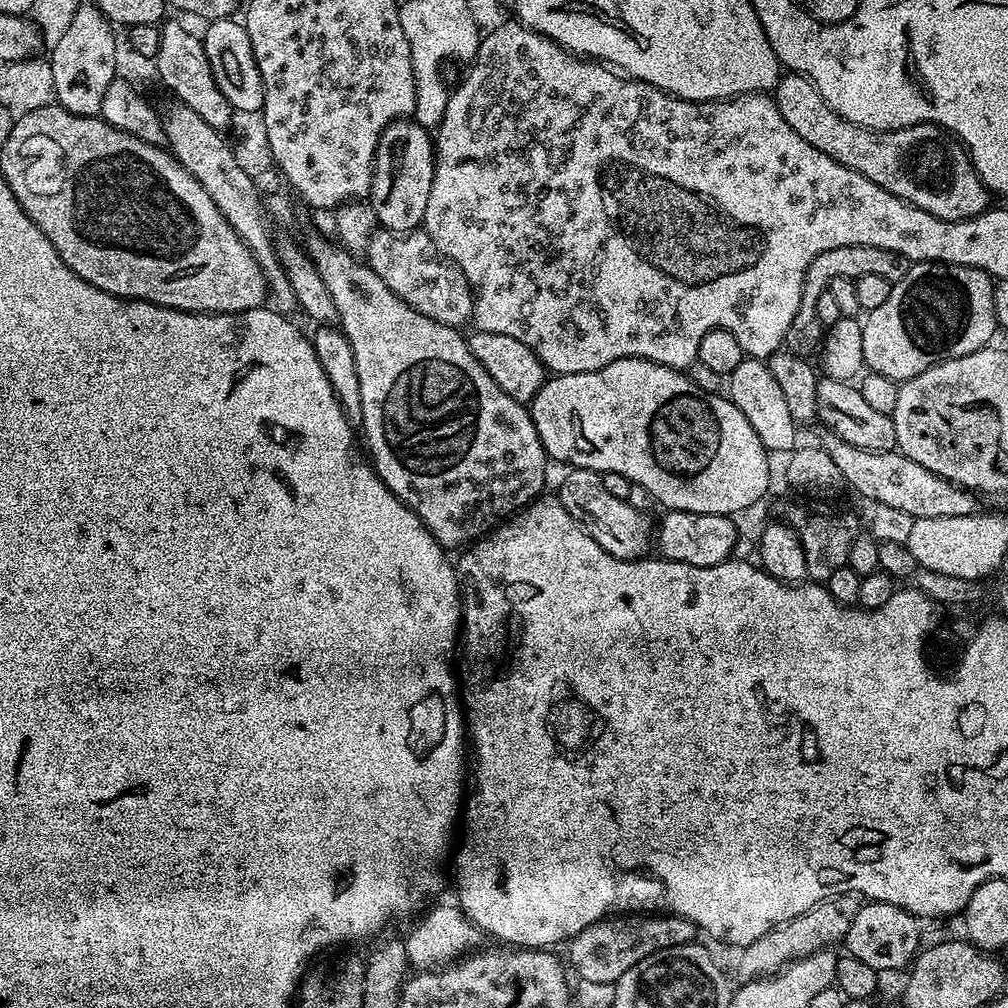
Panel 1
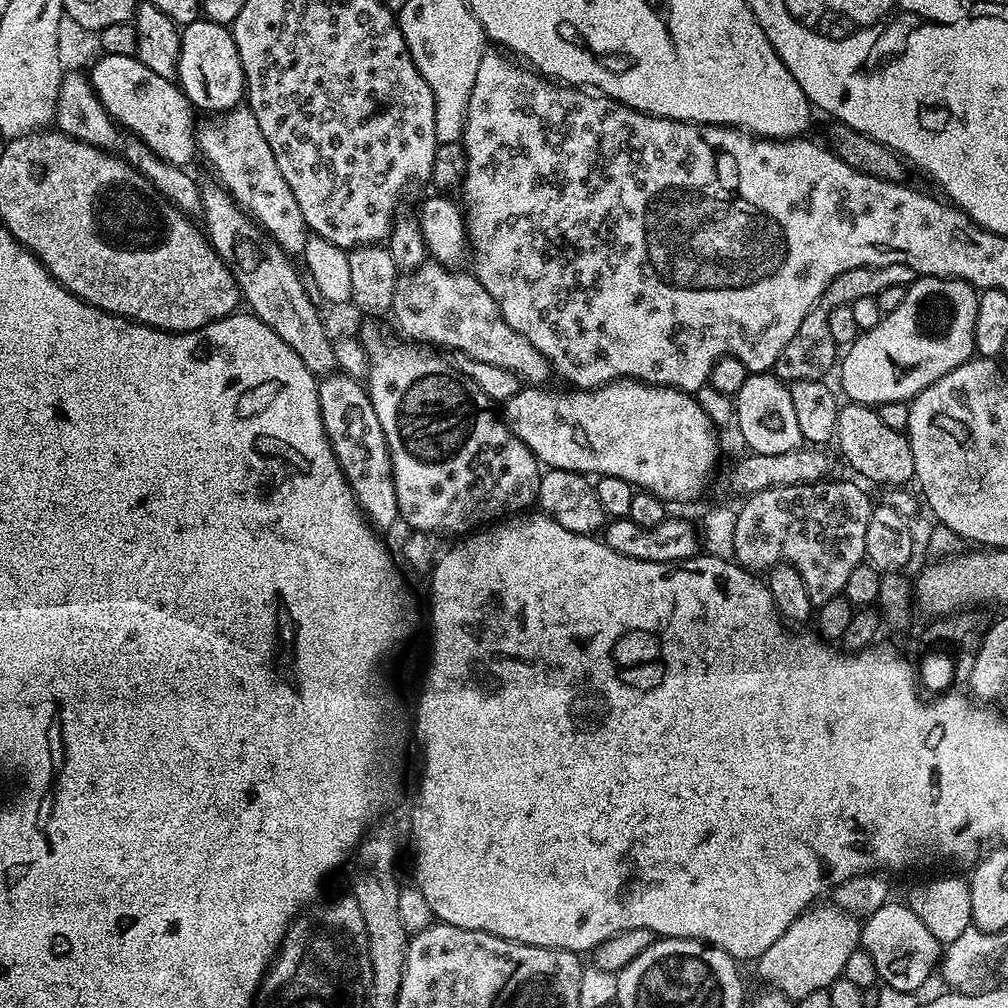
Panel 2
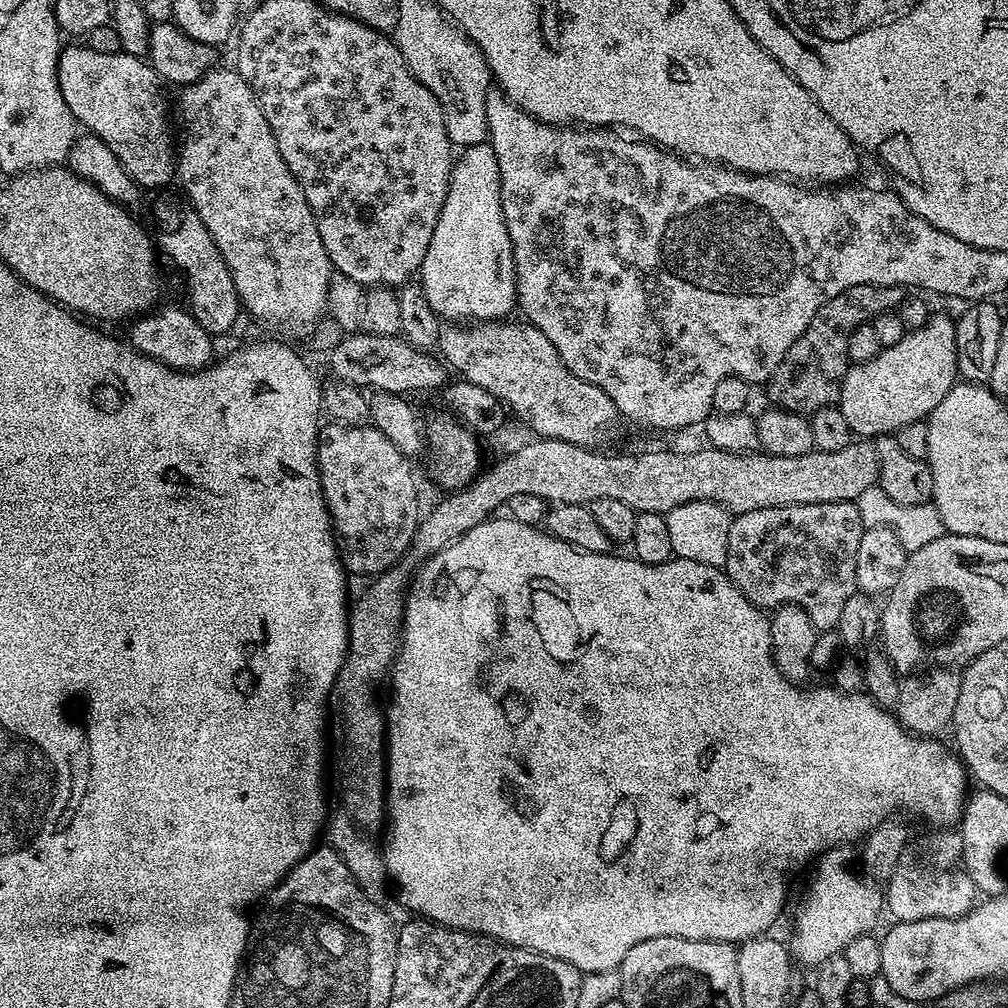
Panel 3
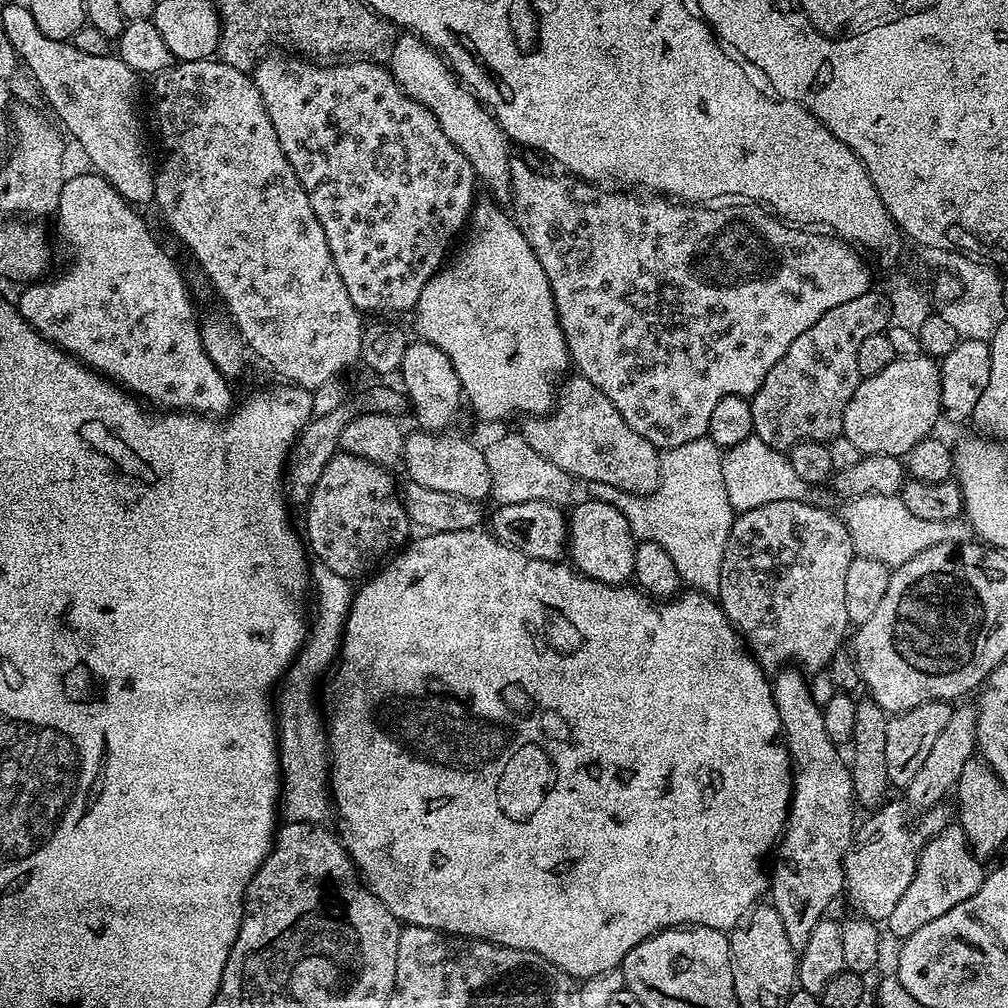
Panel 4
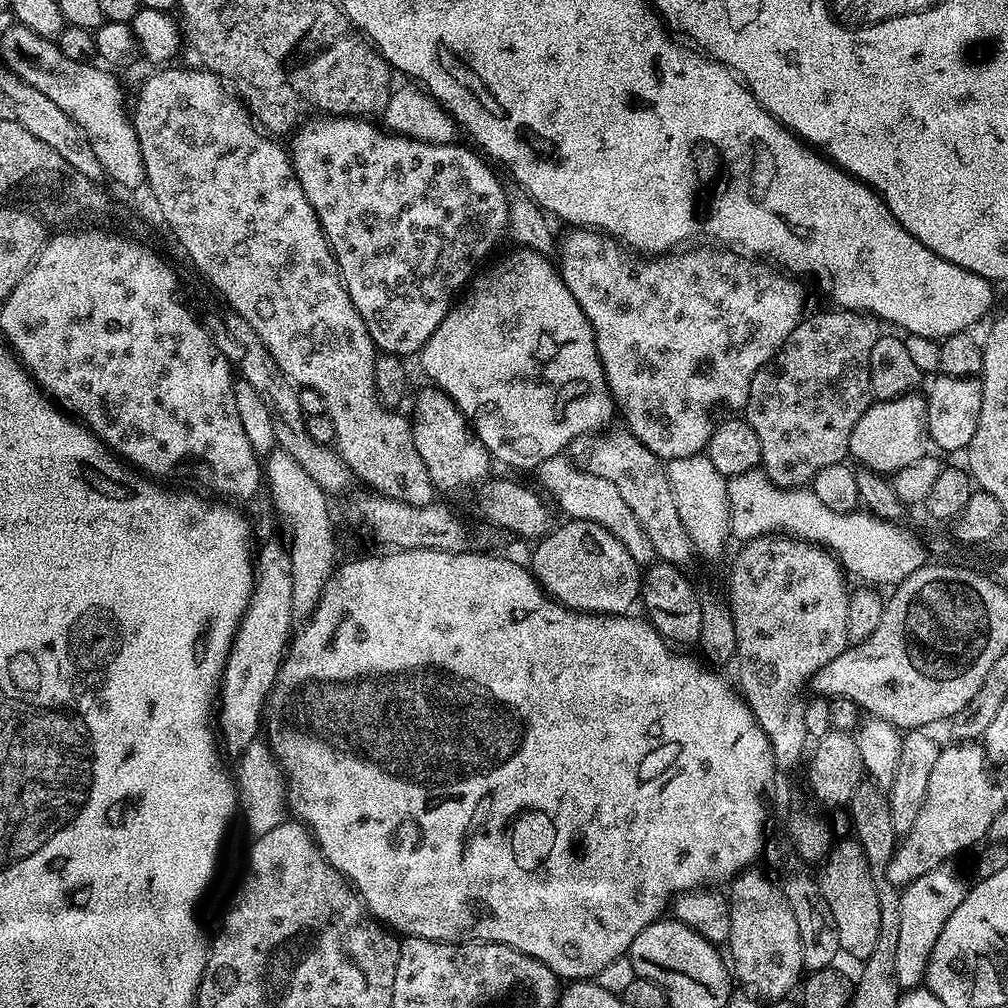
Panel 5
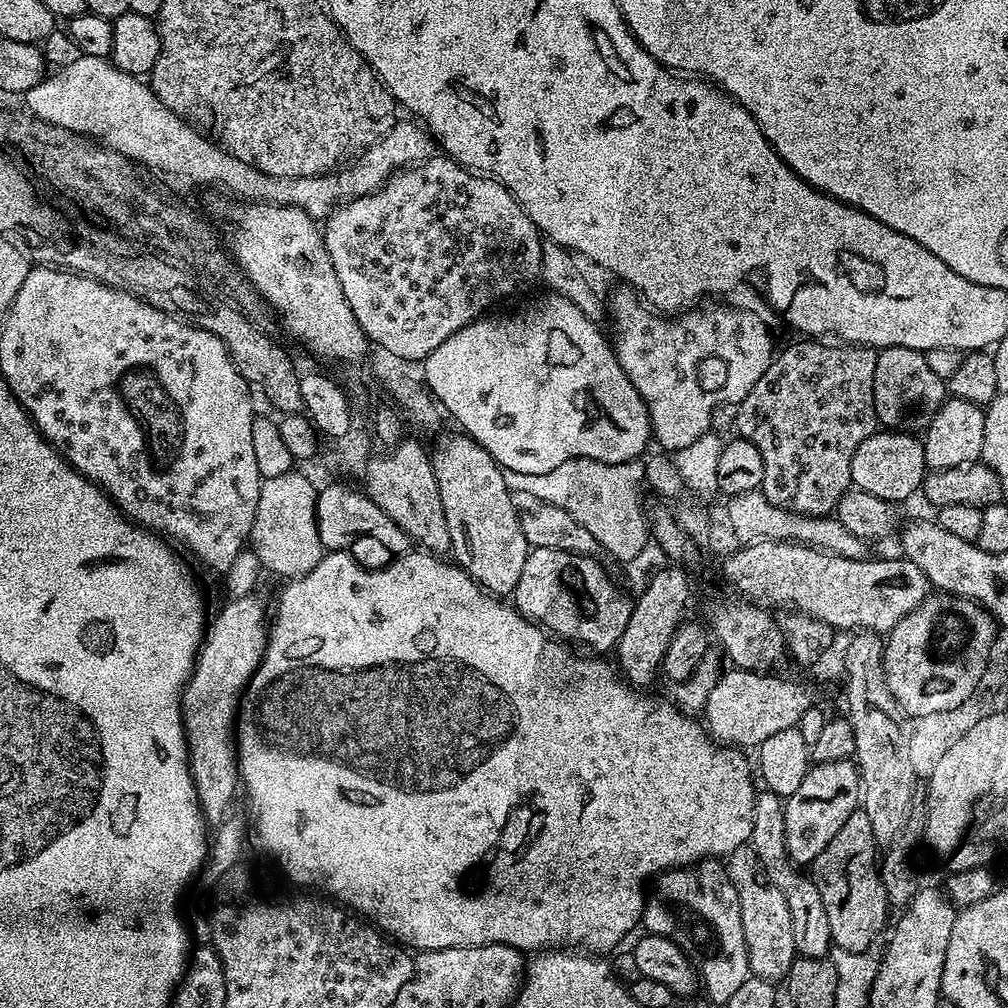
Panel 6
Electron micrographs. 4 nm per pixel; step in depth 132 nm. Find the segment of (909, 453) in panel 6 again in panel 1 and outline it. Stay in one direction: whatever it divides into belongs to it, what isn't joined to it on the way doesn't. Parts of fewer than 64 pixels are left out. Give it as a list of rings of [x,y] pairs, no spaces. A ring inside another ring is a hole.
[[[913,263],[908,273],[893,283],[890,298],[886,298],[886,302],[882,302],[878,310],[867,313],[862,325],[864,368],[869,373],[884,375],[897,382],[909,380],[922,374],[930,366],[974,354],[978,349],[989,347],[993,343],[992,335],[998,332],[994,314],[993,277],[970,266]]]

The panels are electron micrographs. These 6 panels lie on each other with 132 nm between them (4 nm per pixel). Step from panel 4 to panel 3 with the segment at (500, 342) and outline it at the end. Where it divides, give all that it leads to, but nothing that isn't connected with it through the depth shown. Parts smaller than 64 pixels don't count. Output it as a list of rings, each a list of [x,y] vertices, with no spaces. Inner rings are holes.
[[[491,143],[463,149],[453,159],[446,202],[418,273],[430,310],[444,322],[500,322],[517,307],[516,263],[506,230],[498,154]]]

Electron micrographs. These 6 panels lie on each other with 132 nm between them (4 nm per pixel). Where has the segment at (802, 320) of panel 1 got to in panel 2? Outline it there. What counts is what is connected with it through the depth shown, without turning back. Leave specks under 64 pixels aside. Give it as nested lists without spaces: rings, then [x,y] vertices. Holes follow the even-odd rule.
[[[862,266],[854,270],[846,270],[844,274],[838,274],[818,298],[814,310],[806,314],[806,319],[802,321],[802,326],[798,326],[794,338],[786,342],[786,350],[778,354],[774,375],[783,382],[824,380],[827,372],[831,368],[833,371],[838,364],[838,345],[834,342],[834,338],[830,338],[830,322],[828,321],[830,310],[838,306],[851,306],[858,298],[876,297],[882,294],[882,290],[890,290],[890,286],[907,288],[909,284],[916,281],[916,277],[916,272],[910,270],[910,266]]]

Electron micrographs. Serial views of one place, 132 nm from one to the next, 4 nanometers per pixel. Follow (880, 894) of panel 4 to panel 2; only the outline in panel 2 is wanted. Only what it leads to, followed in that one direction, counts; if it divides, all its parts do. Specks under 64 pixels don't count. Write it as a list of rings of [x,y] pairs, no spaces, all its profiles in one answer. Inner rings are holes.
[[[831,902],[817,903],[788,927],[786,934],[770,946],[755,961],[754,968],[760,971],[765,985],[775,991],[786,994],[788,999],[795,1002],[806,998],[806,994],[814,994],[814,990],[831,988],[833,982],[844,975],[846,958],[860,948],[861,921],[857,917],[844,912]]]

